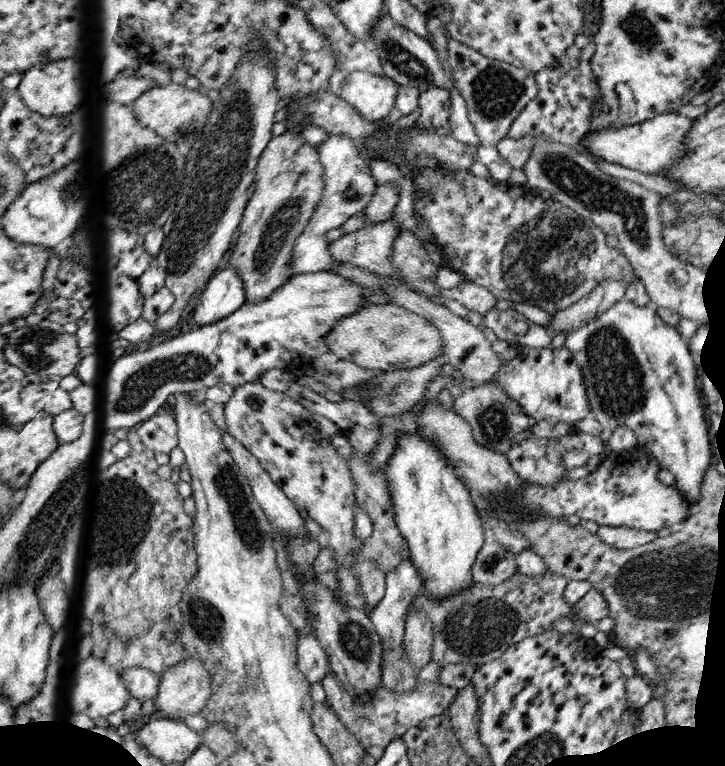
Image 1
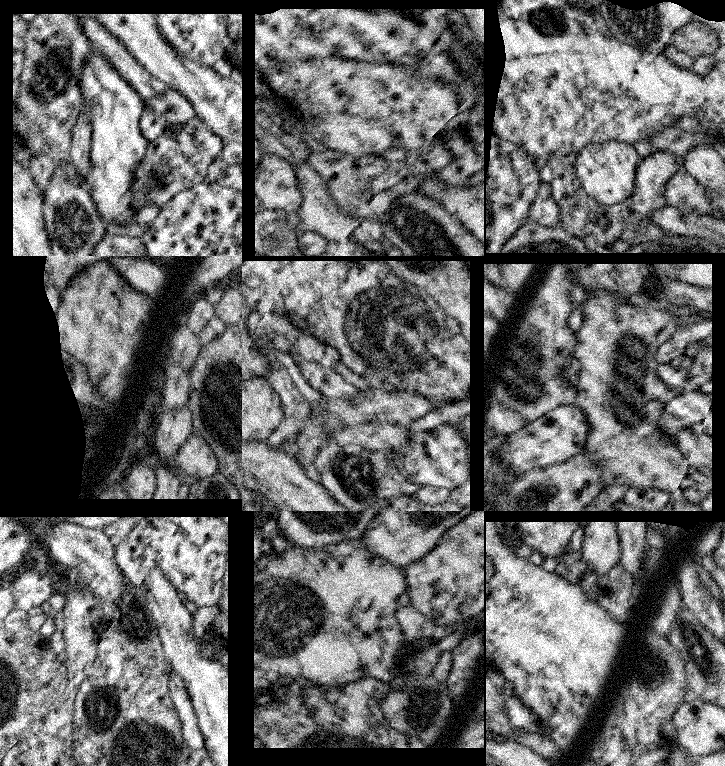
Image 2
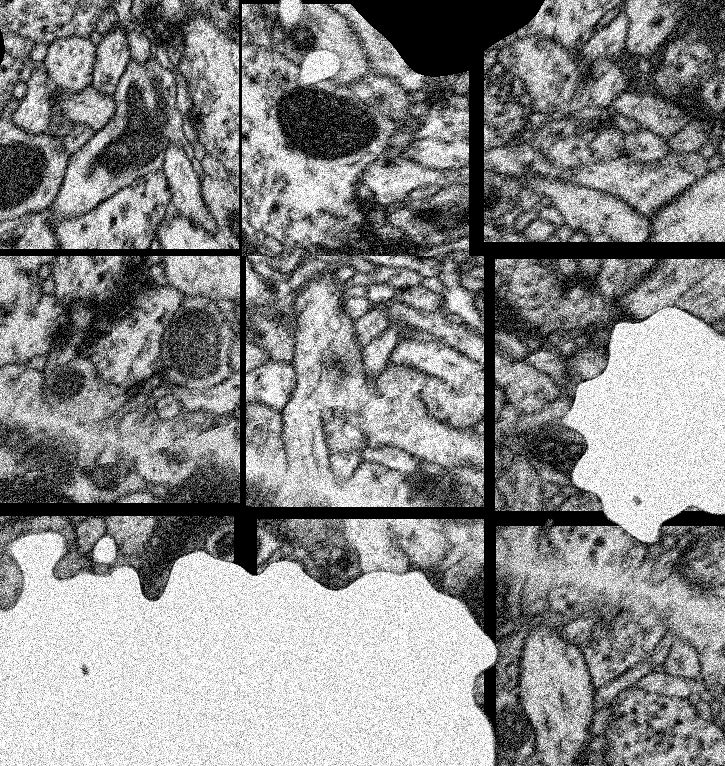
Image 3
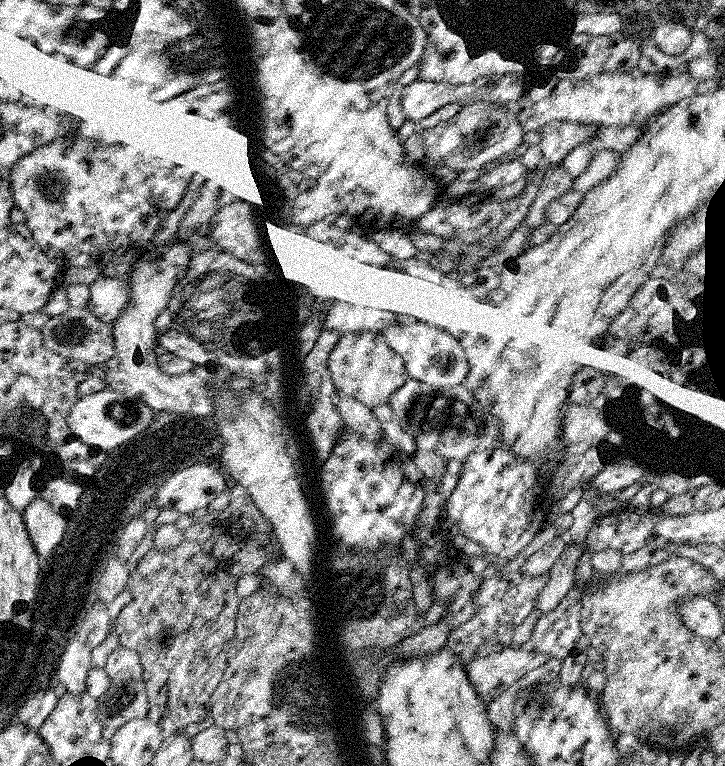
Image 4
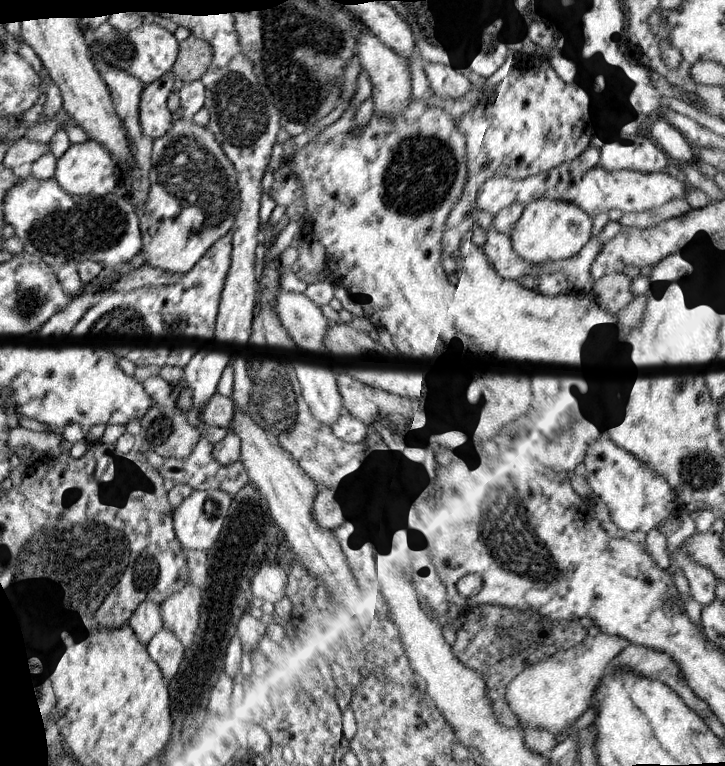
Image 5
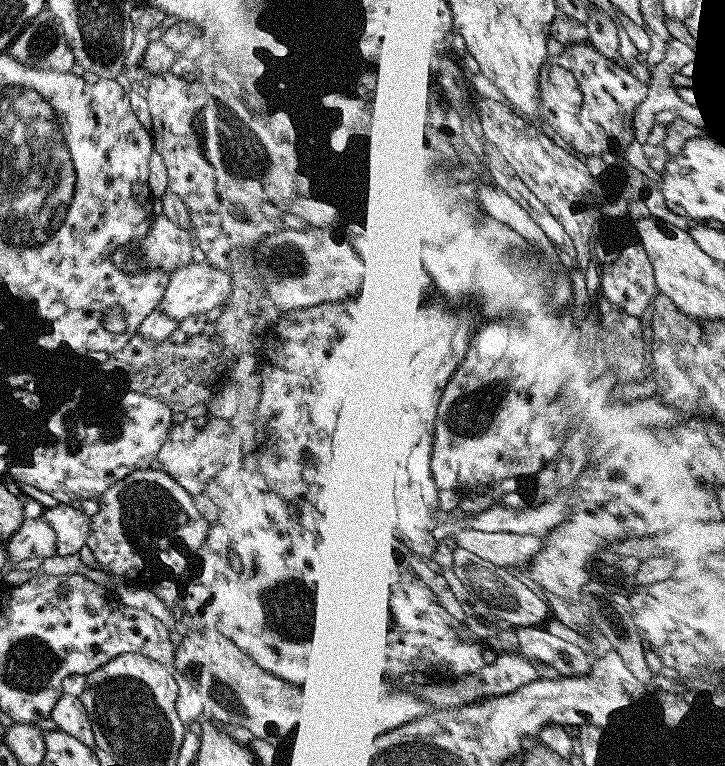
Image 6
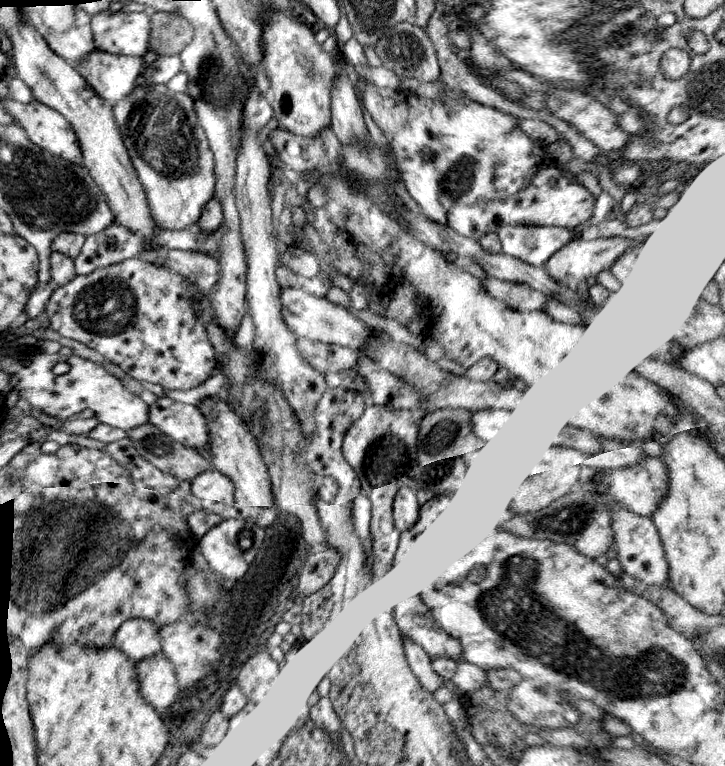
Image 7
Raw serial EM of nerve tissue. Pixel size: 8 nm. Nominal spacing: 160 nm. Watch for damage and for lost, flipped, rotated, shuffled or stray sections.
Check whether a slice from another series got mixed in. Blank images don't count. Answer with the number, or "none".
6

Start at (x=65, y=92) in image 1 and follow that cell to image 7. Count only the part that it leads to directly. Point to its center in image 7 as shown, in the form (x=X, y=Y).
(x=46, y=129)

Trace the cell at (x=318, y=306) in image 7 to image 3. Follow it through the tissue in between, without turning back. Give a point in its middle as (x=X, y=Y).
(x=185, y=189)

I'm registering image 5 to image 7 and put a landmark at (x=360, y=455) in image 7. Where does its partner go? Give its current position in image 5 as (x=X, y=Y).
(x=383, y=410)

